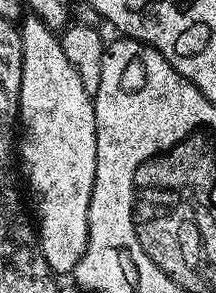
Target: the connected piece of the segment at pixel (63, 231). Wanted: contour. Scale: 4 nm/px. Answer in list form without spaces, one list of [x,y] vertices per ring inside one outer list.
[[[33,17],[21,20],[22,76],[18,98],[20,120],[20,171],[35,191],[38,202],[36,234],[42,255],[55,274],[73,272],[87,245],[88,205],[92,199],[92,185],[96,179],[96,117],[94,100],[84,89],[80,75],[68,57],[64,57],[62,40],[55,28]]]

